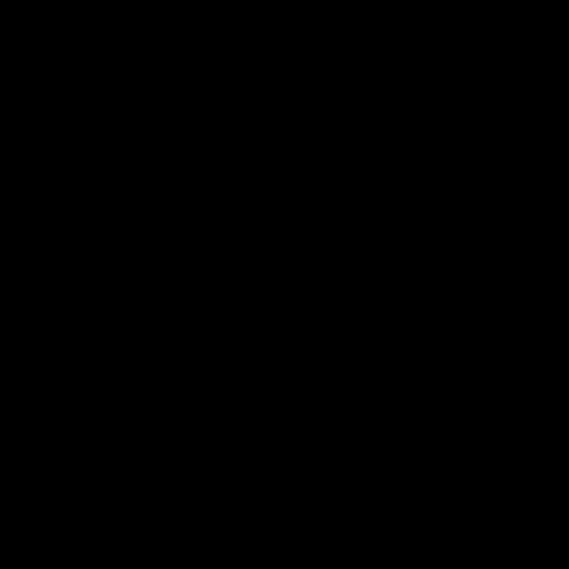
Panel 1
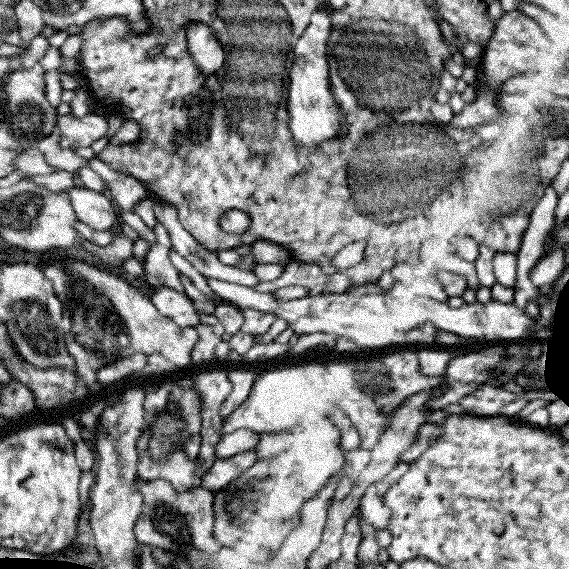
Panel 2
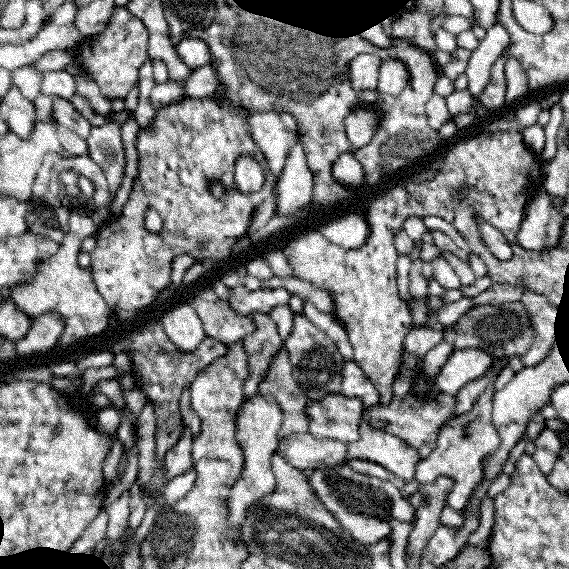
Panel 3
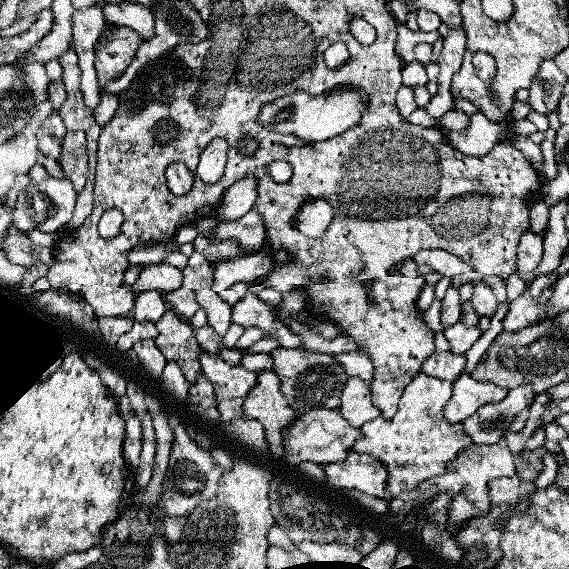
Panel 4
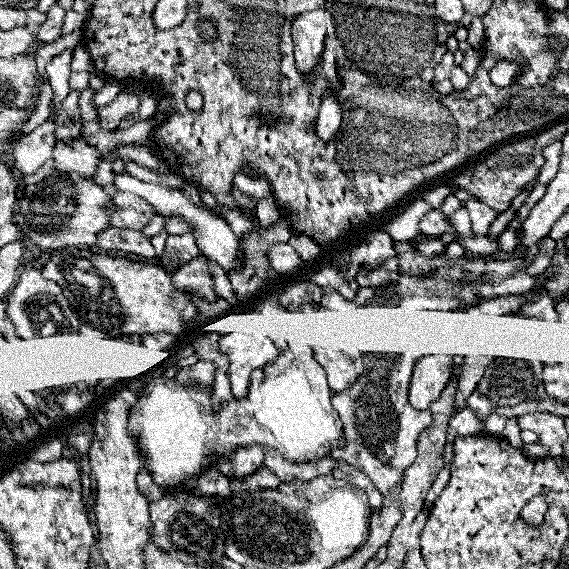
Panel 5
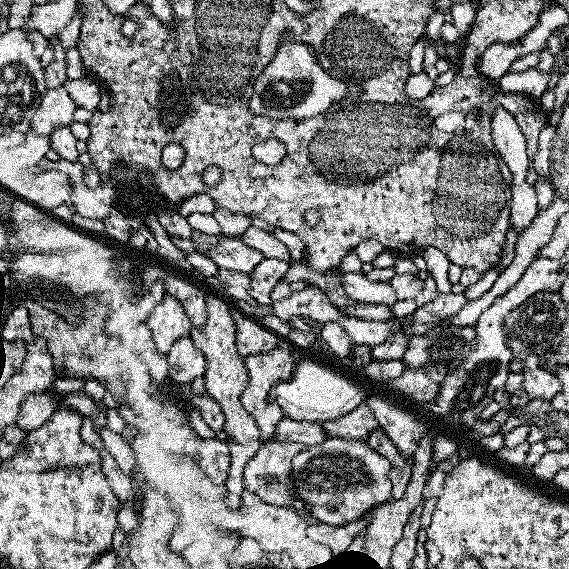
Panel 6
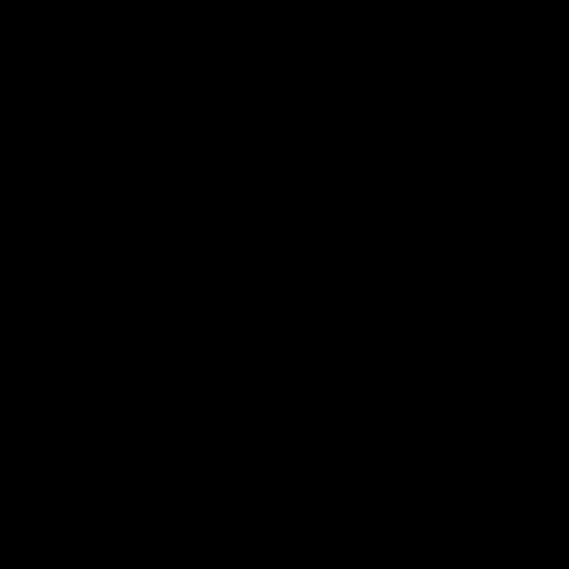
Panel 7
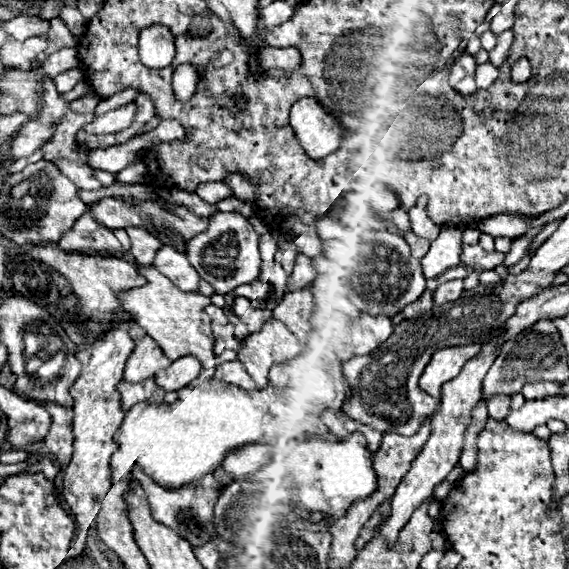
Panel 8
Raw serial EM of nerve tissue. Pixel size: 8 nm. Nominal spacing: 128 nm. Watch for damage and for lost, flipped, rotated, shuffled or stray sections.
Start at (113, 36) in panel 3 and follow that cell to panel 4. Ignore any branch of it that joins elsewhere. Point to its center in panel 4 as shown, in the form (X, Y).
(114, 55)

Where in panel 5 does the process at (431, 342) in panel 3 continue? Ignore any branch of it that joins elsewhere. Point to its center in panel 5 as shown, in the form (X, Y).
(390, 274)

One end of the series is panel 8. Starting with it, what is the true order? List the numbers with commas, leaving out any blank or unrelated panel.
8, 5, 2, 6, 4, 3

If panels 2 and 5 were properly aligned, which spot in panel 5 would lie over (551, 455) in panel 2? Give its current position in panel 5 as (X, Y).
(549, 484)

